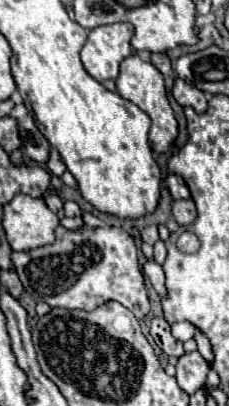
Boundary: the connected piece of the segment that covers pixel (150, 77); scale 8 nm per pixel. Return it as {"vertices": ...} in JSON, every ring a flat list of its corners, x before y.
{"vertices":[[136,54,130,56,128,60,124,60,122,68,120,68,120,76,116,78,116,90,122,98,134,102,140,110,144,110,150,120,152,120,152,128,150,128,150,146,154,150,154,154,164,154,168,152,168,148,174,144,176,136,178,136,178,122,174,118,172,106,166,98,166,90,164,90,164,78,162,74,150,64,140,60]]}

